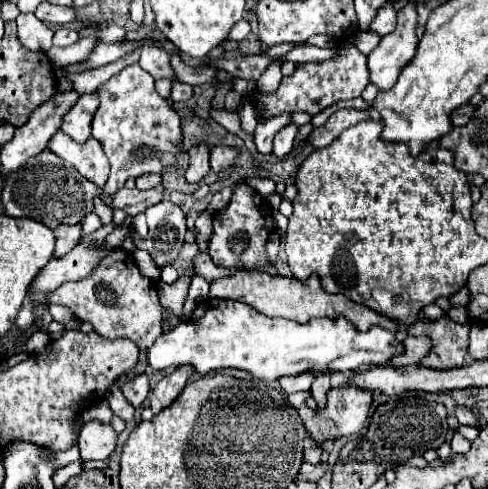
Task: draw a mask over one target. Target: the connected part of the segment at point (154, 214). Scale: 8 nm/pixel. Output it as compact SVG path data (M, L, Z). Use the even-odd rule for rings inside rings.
M158 202L146 208L148 236L144 242L146 252L158 268L172 264L184 244L186 214L172 202Z

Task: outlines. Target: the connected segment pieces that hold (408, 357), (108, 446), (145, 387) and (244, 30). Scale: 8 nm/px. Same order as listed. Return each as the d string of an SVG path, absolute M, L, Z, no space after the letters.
M408 336L404 340L404 354L398 354L388 362L389 366L408 366L416 365L420 360L426 356L430 350L430 340L426 340L428 336L422 336L422 338L414 338L414 336Z
M84 424L78 436L82 460L106 460L116 448L116 438L112 424Z
M143 373L134 376L132 380L124 382L122 384L122 394L124 398L132 404L132 406L142 406L142 402L146 400L148 396L148 390L150 390L149 377Z
M240 20L240 22L238 22L238 24L234 24L234 28L230 30L228 40L240 42L240 40L244 40L244 38L248 36L248 32L250 32L250 24L248 24L248 20Z

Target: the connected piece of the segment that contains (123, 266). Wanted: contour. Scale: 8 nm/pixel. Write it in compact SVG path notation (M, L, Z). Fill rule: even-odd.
M114 248L90 278L62 284L62 288L50 296L50 304L68 306L78 320L92 324L102 338L128 338L140 350L148 348L162 334L162 306L156 284L140 274L134 256L122 248Z

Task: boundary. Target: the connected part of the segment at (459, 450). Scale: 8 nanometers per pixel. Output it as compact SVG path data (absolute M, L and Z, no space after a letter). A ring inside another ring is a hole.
M458 432L454 434L450 446L452 446L452 452L454 452L454 454L466 454L466 452L470 450L470 442L468 442L464 436L460 436Z

